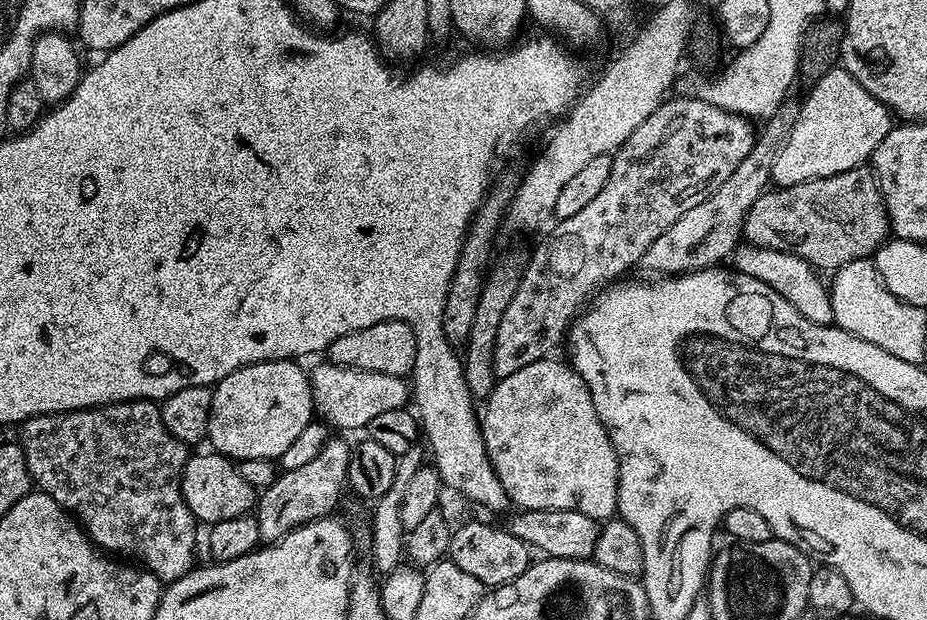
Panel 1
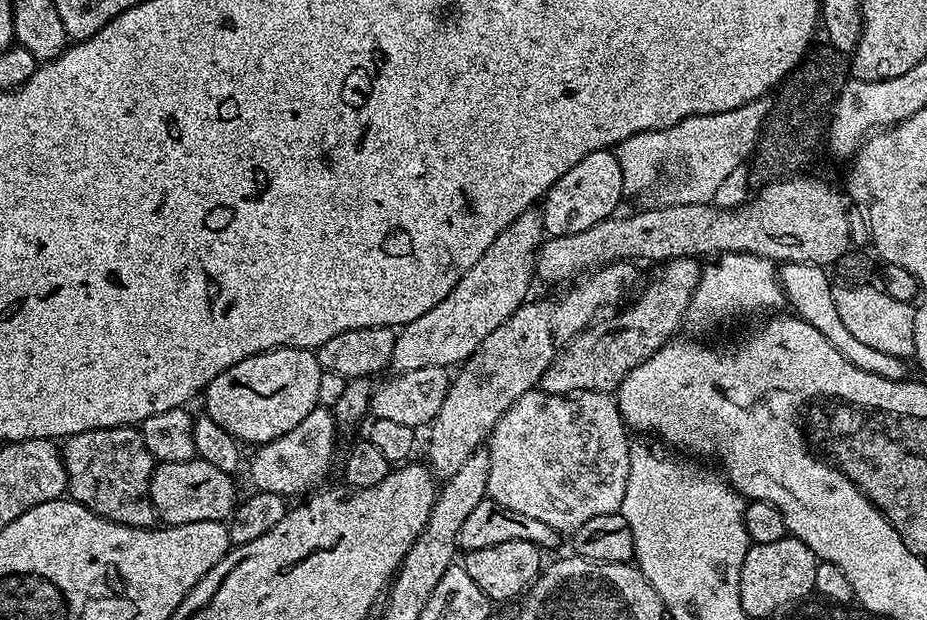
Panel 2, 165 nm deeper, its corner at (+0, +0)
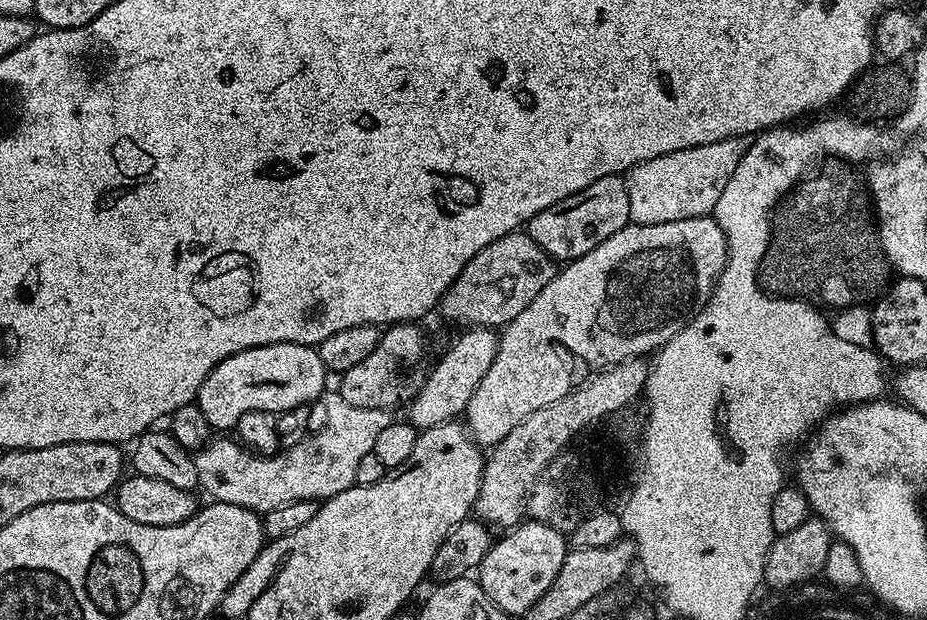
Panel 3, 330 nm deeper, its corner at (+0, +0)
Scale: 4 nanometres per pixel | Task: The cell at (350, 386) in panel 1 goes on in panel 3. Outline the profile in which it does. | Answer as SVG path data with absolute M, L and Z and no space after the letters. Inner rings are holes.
M472 326L461 332L464 333L445 350L444 357L433 366L432 373L429 371L425 375L424 383L407 405L407 423L418 430L455 421L470 402L470 394L478 390L478 382L482 382L482 377L490 368L490 362L494 360L498 336L493 329Z

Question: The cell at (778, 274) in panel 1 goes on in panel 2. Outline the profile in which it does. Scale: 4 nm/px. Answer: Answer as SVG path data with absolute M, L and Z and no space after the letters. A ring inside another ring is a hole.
M784 262L779 265L780 288L784 292L787 305L790 308L792 306L791 311L810 326L814 326L818 330L818 334L822 334L822 338L826 338L826 342L830 342L830 346L834 346L834 350L838 350L838 354L842 354L842 358L846 358L846 362L854 362L854 366L858 366L858 370L866 370L868 374L878 374L880 378L890 378L891 380L909 379L909 361L905 357L882 354L882 350L874 350L870 346L858 342L858 338L854 338L850 334L850 330L846 330L846 325L842 323L842 318L838 315L838 306L834 306L834 283L832 284L831 278L824 272L827 271L819 264Z

